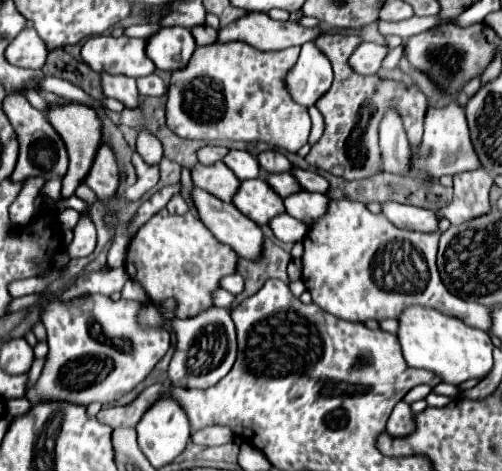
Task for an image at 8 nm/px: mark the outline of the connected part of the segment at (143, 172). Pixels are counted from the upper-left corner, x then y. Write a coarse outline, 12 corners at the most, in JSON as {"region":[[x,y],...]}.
{"region":[[138,153],[132,163],[138,181],[124,193],[126,203],[138,201],[158,183],[158,167],[146,165]]}

